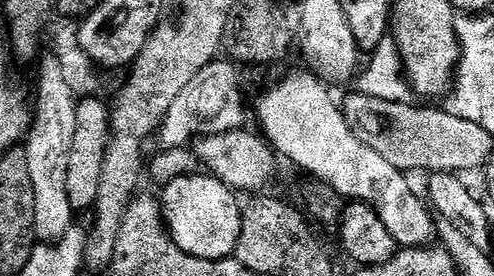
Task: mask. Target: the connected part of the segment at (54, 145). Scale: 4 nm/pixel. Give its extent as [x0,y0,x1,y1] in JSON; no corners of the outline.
[26,54,78,242]

